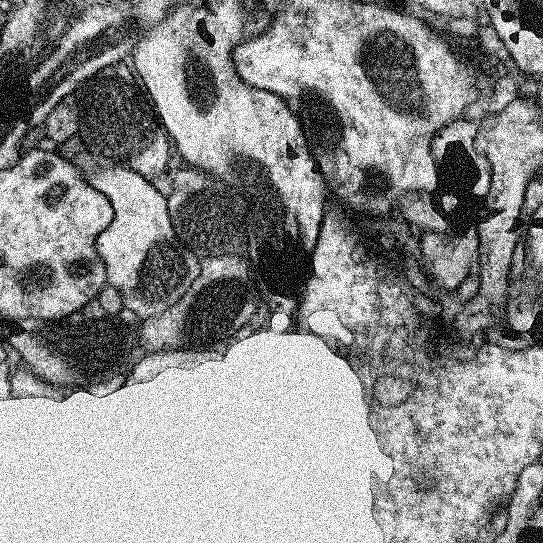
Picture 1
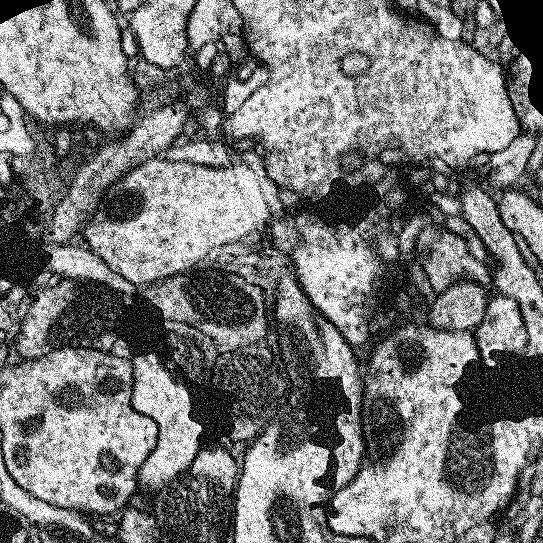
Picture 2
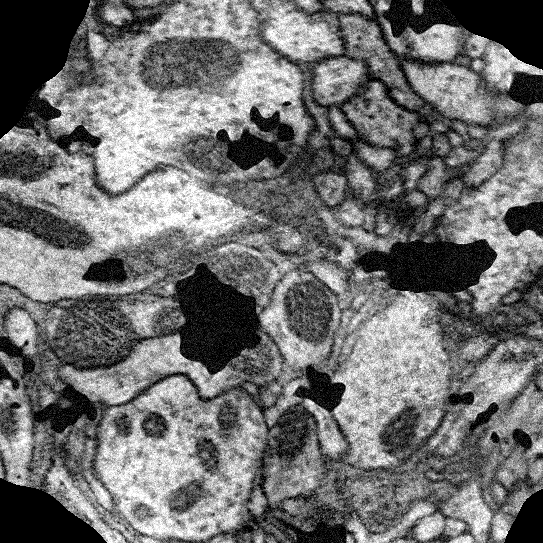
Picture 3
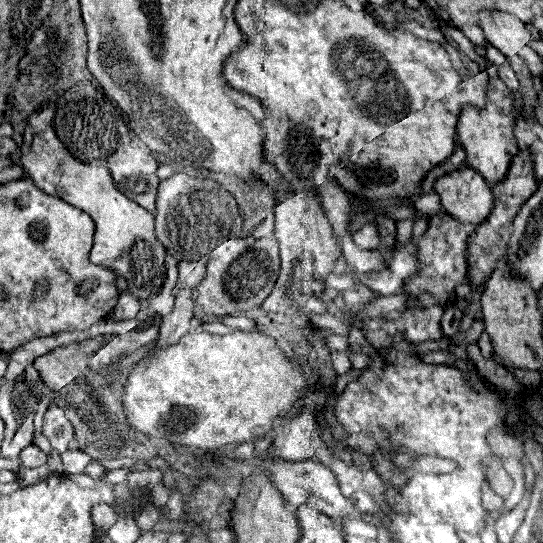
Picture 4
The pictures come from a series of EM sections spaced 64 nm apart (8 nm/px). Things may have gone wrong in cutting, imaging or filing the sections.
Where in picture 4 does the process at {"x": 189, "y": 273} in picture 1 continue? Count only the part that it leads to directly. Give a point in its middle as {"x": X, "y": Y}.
{"x": 125, "y": 243}

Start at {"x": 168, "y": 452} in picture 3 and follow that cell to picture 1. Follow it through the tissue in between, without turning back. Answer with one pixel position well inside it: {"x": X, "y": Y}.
{"x": 30, "y": 238}

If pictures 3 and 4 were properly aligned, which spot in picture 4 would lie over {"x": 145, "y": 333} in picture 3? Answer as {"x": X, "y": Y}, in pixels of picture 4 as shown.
{"x": 113, "y": 174}

